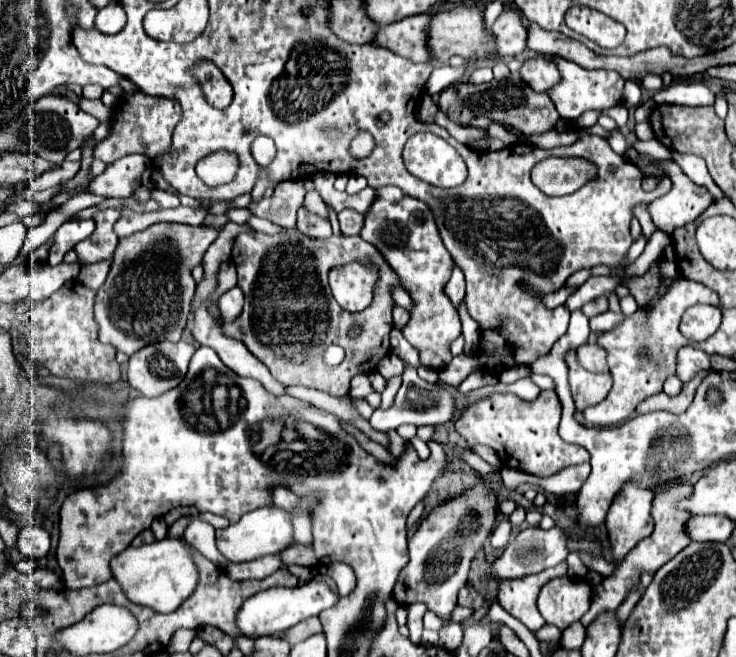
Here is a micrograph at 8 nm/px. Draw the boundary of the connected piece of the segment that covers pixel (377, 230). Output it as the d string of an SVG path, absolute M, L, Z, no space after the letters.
M378 187L374 201L364 215L360 237L380 251L390 269L398 275L400 285L414 301L410 309L410 321L402 327L402 333L406 341L418 351L420 365L435 370L445 368L452 361L450 343L462 333L462 329L458 311L444 291L454 261L442 245L432 213L422 201L404 195L398 187Z

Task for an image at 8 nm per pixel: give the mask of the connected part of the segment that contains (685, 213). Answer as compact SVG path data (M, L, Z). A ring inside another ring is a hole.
M668 161L662 163L662 167L668 171L672 179L672 189L668 195L652 201L648 205L648 211L656 229L672 235L674 229L698 219L698 215L704 213L714 199L704 187L690 183L690 179L676 163Z

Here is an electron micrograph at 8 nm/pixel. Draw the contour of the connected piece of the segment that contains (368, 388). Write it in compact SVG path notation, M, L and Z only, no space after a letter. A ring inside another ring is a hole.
M356 375L354 379L352 379L352 387L350 387L350 395L352 397L356 397L356 399L364 399L366 395L370 395L374 393L374 387L370 385L370 381L368 381L368 377L366 375Z

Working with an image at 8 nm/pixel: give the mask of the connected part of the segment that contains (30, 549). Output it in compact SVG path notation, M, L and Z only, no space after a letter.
M28 525L18 531L18 551L30 559L42 559L50 551L50 535L38 525Z

